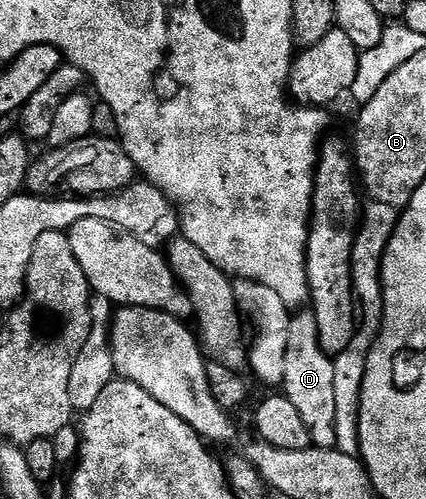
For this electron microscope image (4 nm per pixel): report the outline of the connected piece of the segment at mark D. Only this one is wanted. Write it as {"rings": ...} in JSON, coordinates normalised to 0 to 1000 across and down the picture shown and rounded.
{"rings":[[[692,627],[681,639],[676,657],[676,697],[667,697],[667,762],[657,776],[660,788],[685,802],[685,812],[695,816],[695,826],[704,826],[704,842],[714,842],[714,858],[723,858],[723,874],[739,894],[791,896],[789,882],[789,776],[779,770],[789,762],[784,743],[784,717],[763,709],[746,693],[746,659],[735,627]]]}

